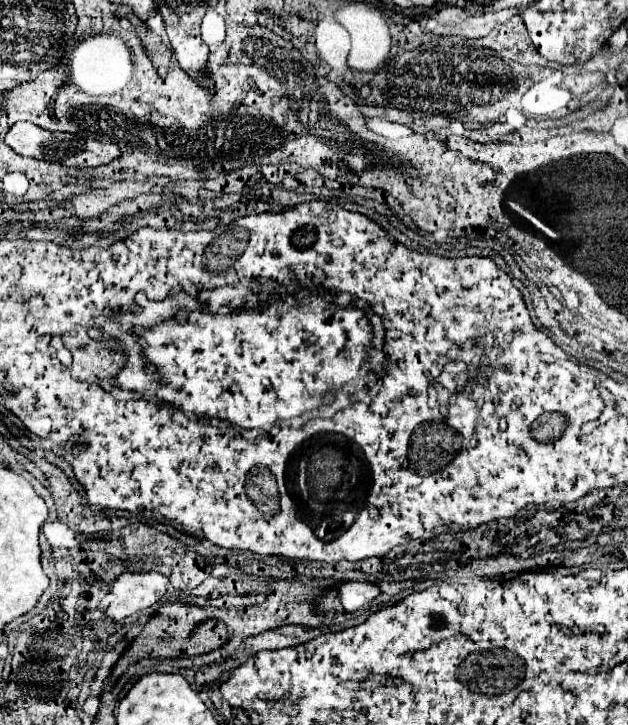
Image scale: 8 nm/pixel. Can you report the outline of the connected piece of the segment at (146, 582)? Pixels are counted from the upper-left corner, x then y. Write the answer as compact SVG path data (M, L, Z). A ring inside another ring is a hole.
M125 572L111 584L113 600L105 608L105 620L123 620L139 610L157 604L167 592L169 578L159 572Z

